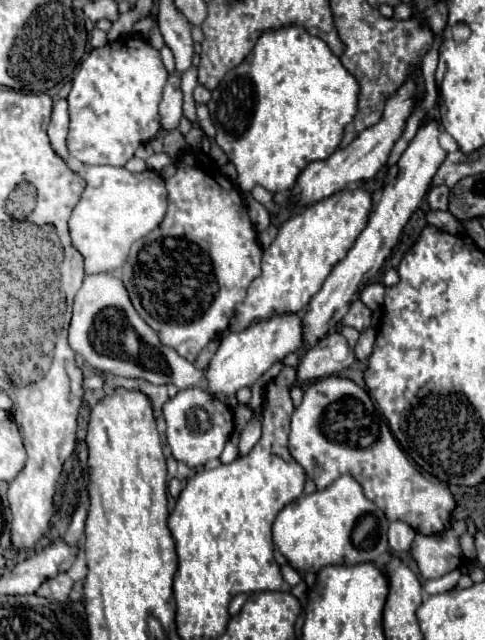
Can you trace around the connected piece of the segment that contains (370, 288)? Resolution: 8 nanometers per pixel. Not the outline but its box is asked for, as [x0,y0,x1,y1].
[361,283,385,309]

